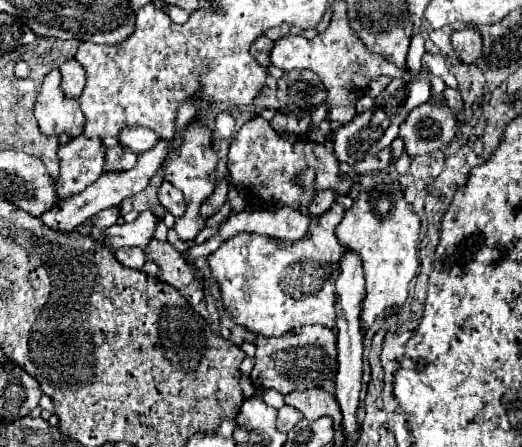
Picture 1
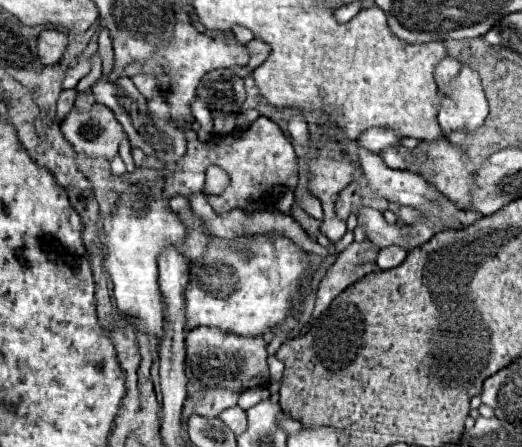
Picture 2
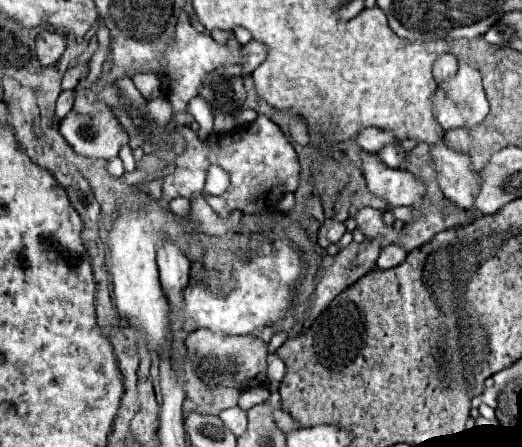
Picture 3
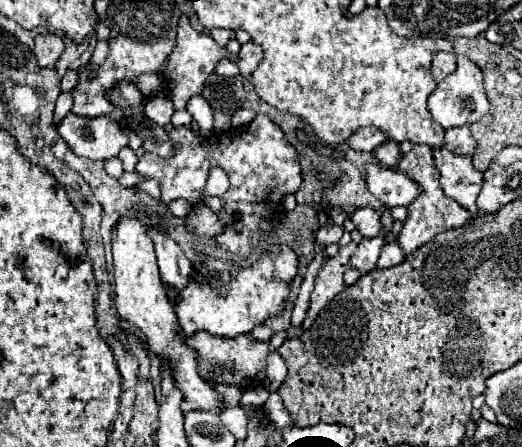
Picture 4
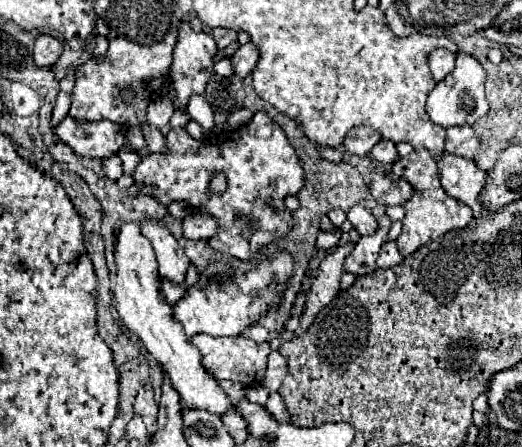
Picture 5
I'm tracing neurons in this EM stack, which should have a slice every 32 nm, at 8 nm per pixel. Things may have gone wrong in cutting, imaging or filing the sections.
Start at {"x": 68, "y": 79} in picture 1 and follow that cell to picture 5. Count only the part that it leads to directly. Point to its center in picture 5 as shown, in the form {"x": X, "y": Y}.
{"x": 442, "y": 63}

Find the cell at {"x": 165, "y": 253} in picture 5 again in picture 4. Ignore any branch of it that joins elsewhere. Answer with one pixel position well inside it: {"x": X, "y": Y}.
{"x": 175, "y": 268}

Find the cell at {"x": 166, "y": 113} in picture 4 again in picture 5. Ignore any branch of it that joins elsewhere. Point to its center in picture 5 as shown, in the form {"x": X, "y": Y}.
{"x": 159, "y": 113}

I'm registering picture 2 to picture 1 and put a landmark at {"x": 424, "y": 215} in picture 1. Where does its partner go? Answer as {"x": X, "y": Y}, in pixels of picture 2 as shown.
{"x": 97, "y": 215}

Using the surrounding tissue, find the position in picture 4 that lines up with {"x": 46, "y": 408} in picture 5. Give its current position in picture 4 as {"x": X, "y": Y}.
{"x": 46, "y": 408}

